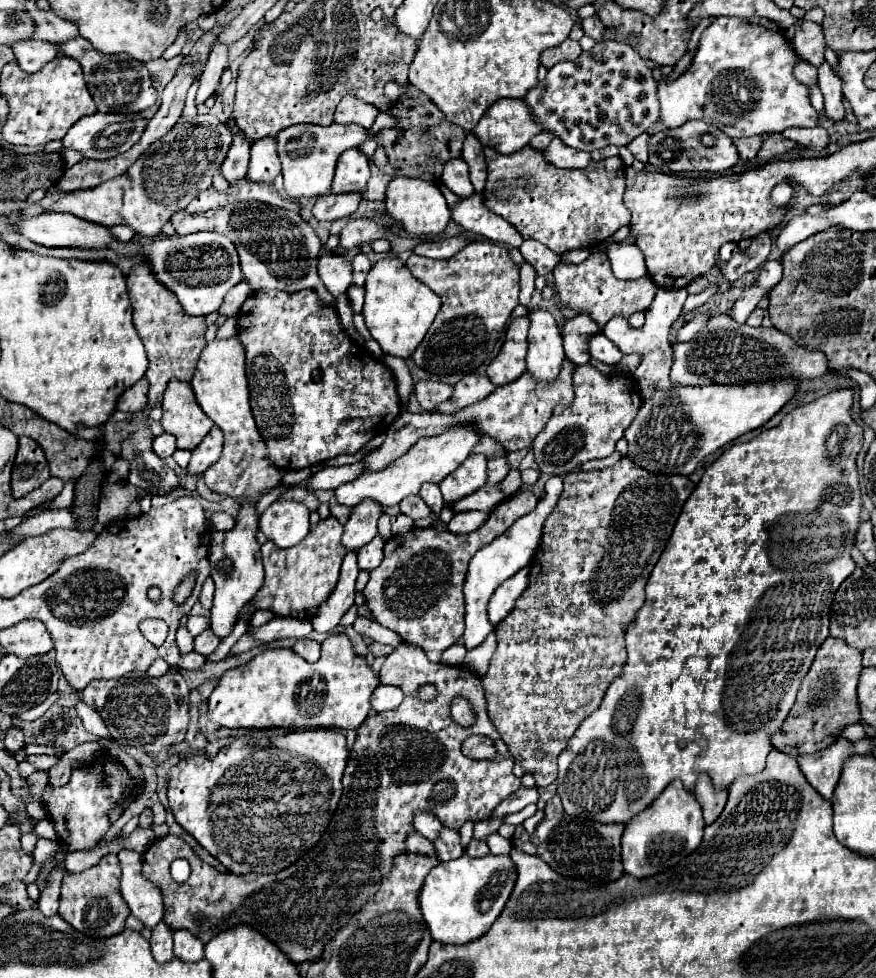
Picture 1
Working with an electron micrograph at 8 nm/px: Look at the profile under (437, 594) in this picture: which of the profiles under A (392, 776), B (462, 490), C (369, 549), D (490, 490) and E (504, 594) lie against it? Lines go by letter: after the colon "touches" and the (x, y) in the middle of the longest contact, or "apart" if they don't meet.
A: touches (423, 650)
B: apart
C: touches (381, 559)
D: touches (497, 504)
E: apart

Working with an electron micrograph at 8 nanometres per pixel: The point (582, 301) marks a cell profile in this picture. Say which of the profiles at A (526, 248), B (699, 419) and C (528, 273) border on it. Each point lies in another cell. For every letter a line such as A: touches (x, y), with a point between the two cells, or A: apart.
A: touches (554, 267)
B: touches (613, 317)
C: apart

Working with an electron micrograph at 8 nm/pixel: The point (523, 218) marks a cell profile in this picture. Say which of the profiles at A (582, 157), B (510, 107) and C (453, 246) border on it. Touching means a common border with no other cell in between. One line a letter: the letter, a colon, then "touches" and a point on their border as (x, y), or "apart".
A: touches (562, 168)
B: touches (504, 153)
C: apart

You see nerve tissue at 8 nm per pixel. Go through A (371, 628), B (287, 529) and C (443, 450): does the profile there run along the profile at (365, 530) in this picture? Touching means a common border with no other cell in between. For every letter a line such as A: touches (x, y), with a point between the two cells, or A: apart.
A: apart
B: apart
C: touches (369, 499)

